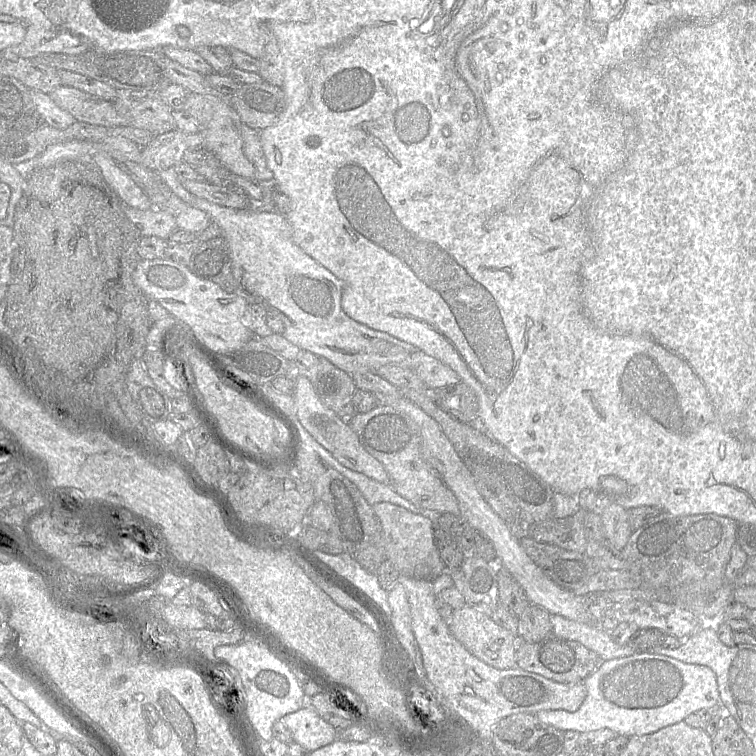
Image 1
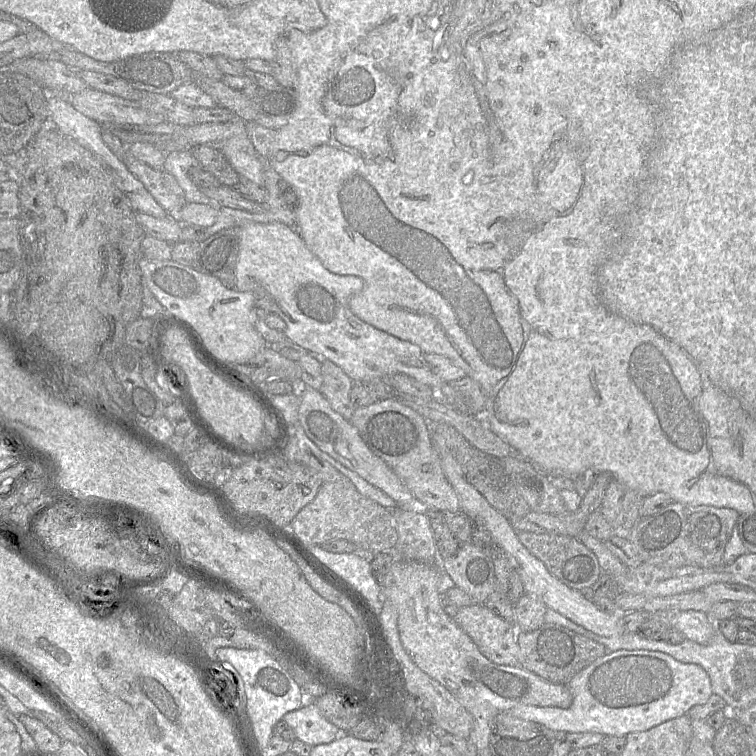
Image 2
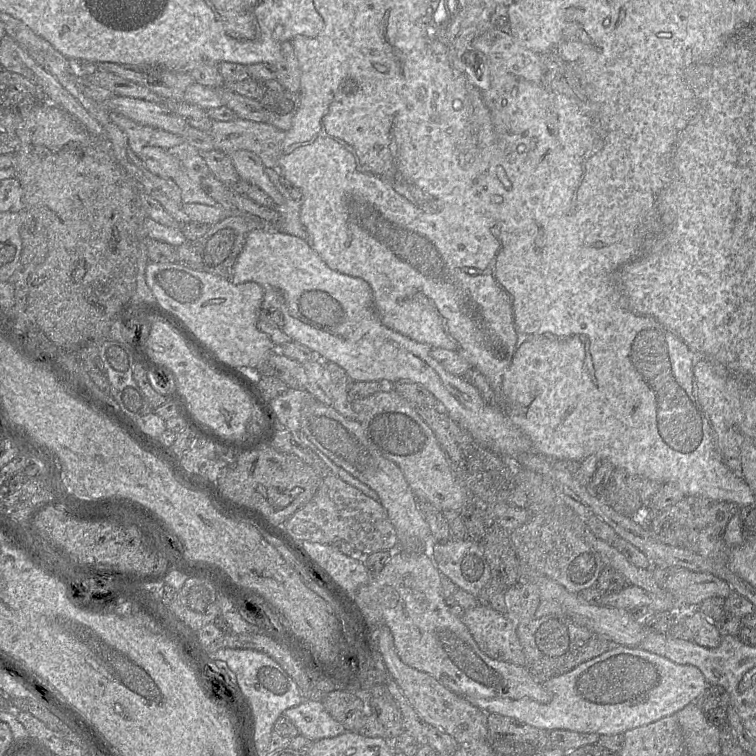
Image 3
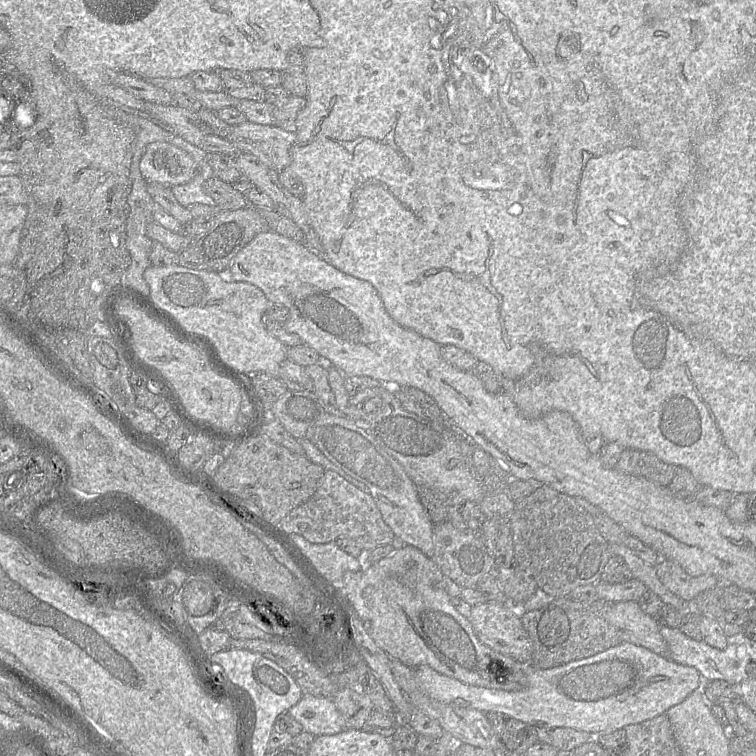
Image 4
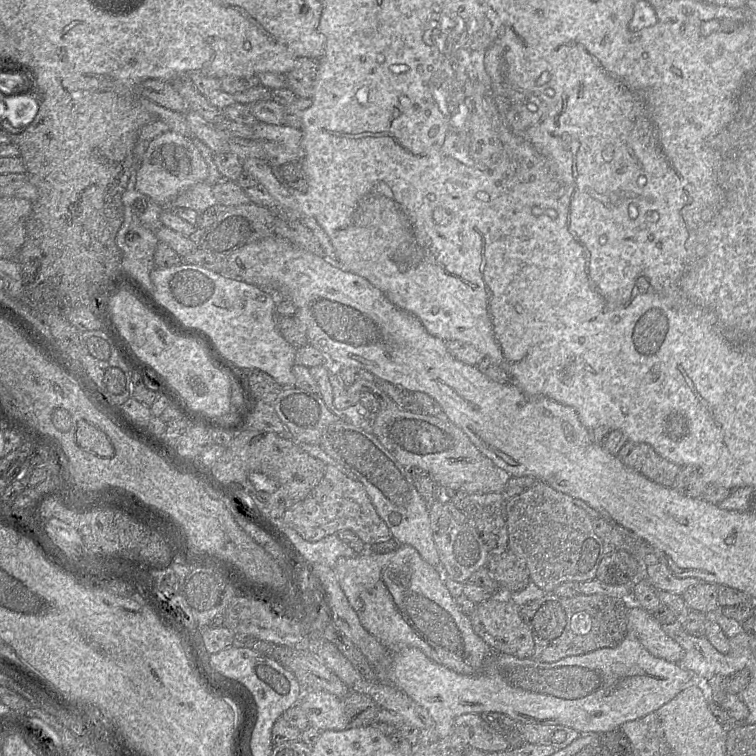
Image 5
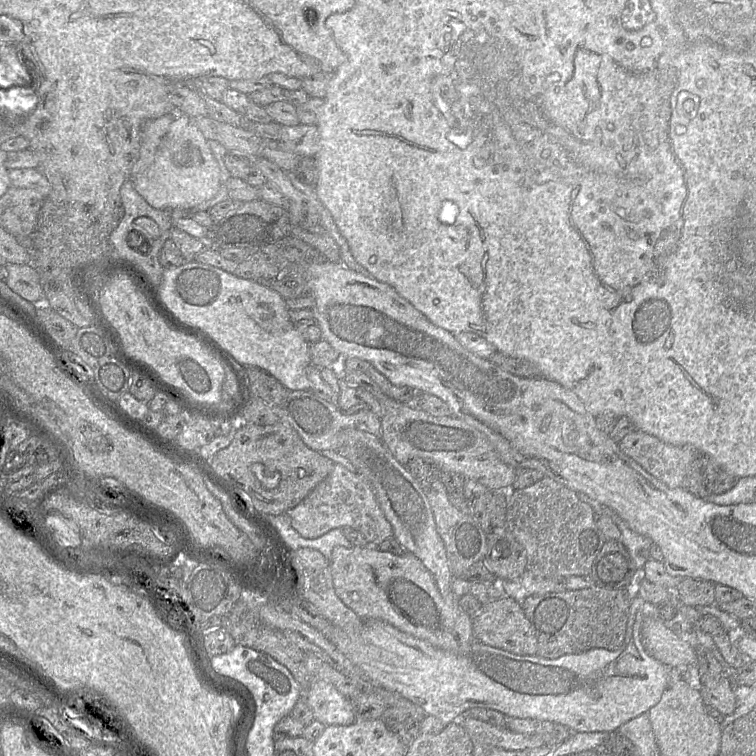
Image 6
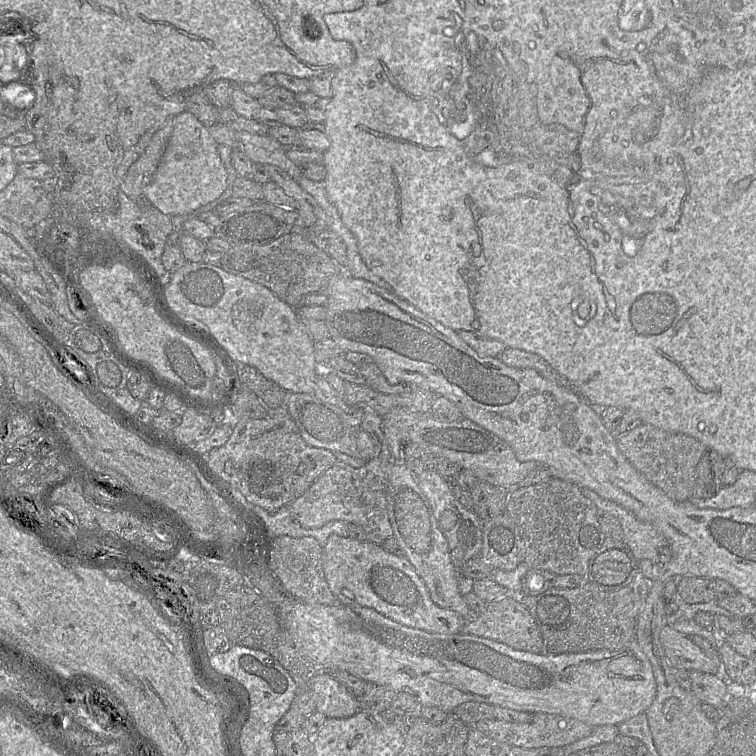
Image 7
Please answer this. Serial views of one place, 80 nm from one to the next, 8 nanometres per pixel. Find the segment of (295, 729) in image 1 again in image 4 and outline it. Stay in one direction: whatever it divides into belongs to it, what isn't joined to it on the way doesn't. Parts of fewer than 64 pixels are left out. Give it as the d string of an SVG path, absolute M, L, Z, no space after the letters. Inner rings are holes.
M303 694L287 711L302 725L303 731L315 736L336 734L346 729L346 722L331 698Z

